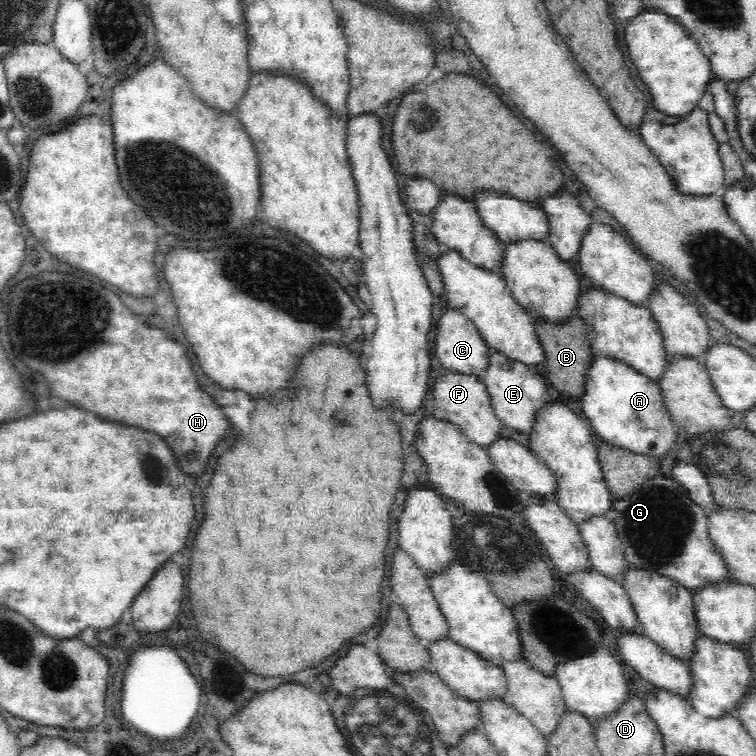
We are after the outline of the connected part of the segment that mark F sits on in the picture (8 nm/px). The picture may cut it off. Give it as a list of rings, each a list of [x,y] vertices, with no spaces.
[[[445,370],[444,374],[436,376],[432,384],[432,396],[440,417],[457,425],[468,440],[486,448],[495,438],[500,437],[502,424],[492,411],[488,392],[478,375]]]

